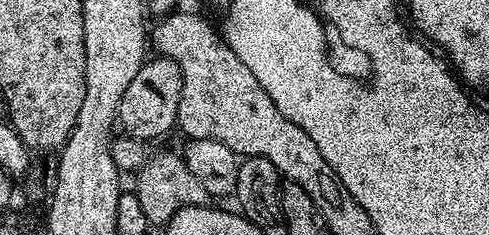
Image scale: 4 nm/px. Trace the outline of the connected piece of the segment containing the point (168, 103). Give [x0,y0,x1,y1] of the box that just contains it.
[118,57,183,141]

